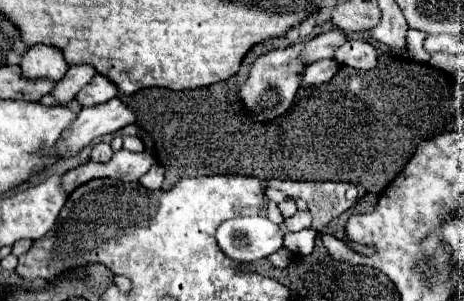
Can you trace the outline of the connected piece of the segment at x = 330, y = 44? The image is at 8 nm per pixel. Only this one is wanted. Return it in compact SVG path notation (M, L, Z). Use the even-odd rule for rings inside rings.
M332 30L332 32L324 32L312 40L306 42L306 48L300 52L300 60L308 66L312 62L324 60L324 58L332 58L334 50L338 46L342 46L346 42L346 34L342 34L340 30Z

